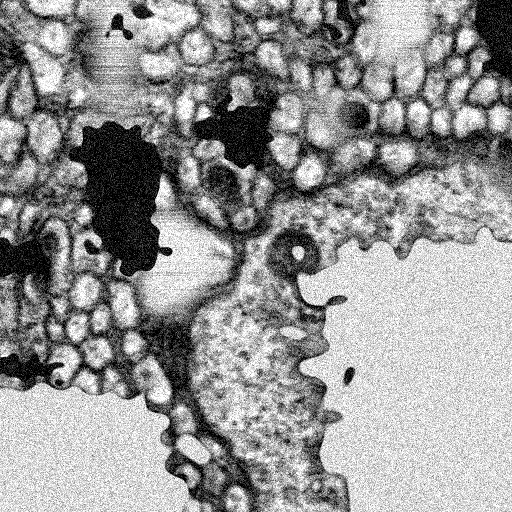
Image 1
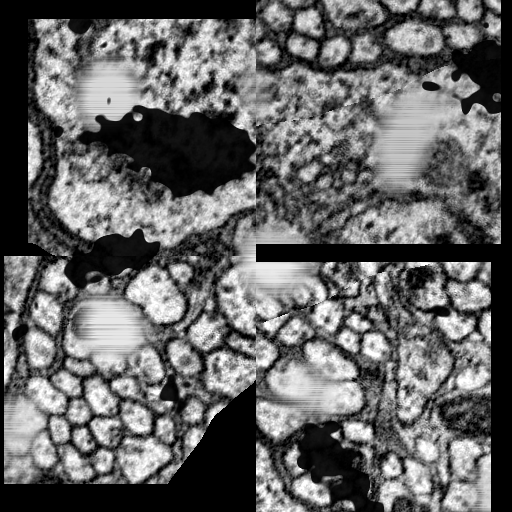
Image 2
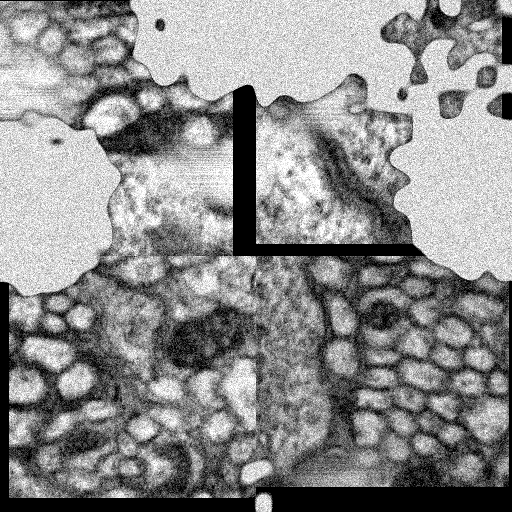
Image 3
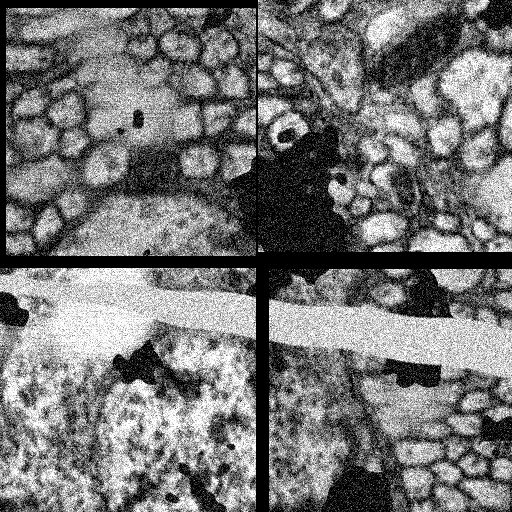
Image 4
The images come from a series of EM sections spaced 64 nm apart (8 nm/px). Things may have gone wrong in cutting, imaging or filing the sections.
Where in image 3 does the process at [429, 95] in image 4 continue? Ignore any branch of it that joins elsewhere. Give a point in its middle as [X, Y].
[203, 385]

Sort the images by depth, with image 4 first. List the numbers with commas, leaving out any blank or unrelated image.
4, 2, 3, 1

